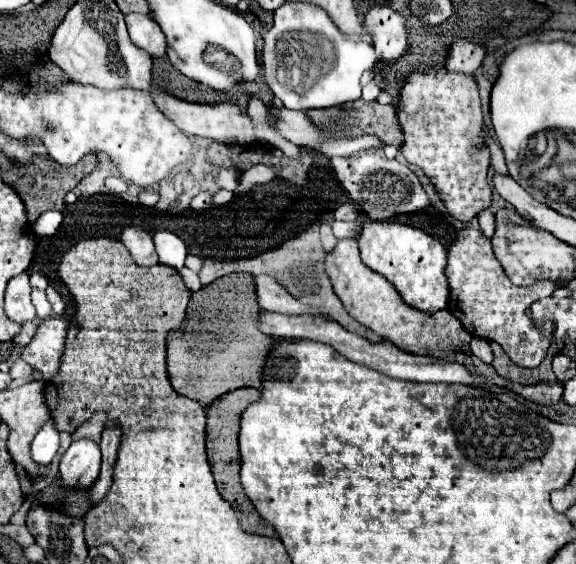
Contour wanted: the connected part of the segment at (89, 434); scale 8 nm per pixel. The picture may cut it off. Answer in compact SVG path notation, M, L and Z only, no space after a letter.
M94 412L94 416L92 416L88 422L84 422L82 426L76 428L76 432L72 434L72 438L74 438L74 440L80 440L80 438L92 438L92 440L100 442L100 434L102 434L104 422L106 422L104 418L106 418L106 416L100 416L100 412L98 412L98 414Z

